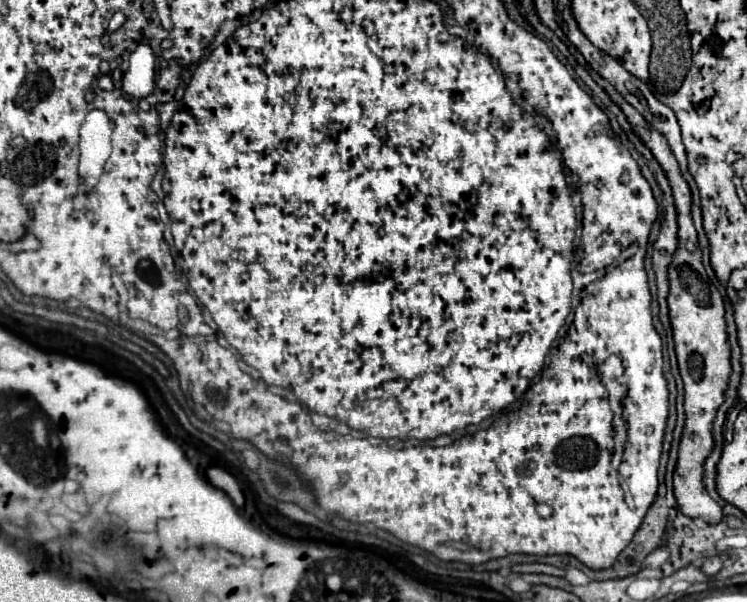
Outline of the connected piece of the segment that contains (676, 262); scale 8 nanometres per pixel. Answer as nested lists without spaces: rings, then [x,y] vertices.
[[[651,129],[647,147],[651,149],[657,163],[663,167],[669,179],[673,199],[675,199],[675,209],[677,209],[677,227],[679,227],[677,231],[679,245],[677,245],[677,251],[673,253],[673,261],[667,267],[667,275],[669,275],[667,307],[669,307],[669,319],[673,329],[675,353],[679,361],[679,373],[685,387],[685,427],[683,427],[679,457],[673,473],[673,489],[675,489],[677,507],[683,515],[691,519],[703,519],[705,523],[715,525],[721,521],[723,513],[721,513],[721,507],[707,495],[701,479],[703,479],[703,461],[709,457],[713,449],[711,425],[719,405],[723,403],[727,379],[731,373],[731,365],[729,365],[731,349],[727,343],[725,319],[723,319],[725,307],[719,291],[715,291],[715,287],[711,285],[705,273],[705,267],[701,263],[697,231],[691,221],[691,191],[679,173],[679,165],[669,149],[669,143],[659,131]]]

